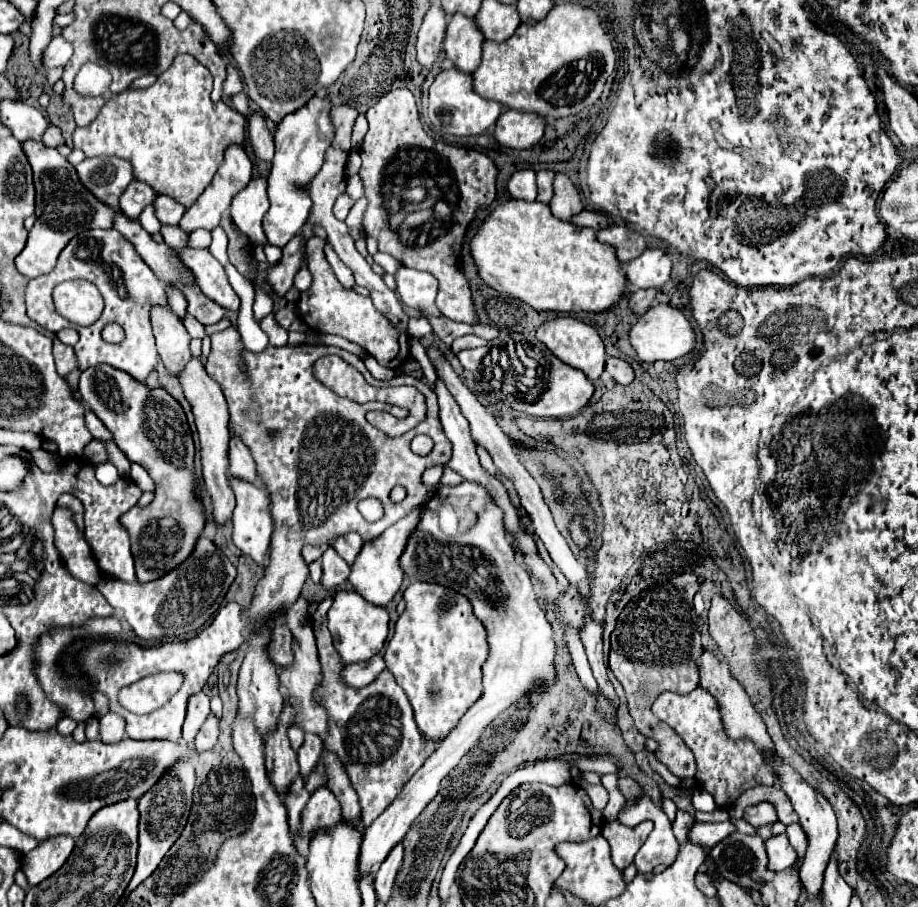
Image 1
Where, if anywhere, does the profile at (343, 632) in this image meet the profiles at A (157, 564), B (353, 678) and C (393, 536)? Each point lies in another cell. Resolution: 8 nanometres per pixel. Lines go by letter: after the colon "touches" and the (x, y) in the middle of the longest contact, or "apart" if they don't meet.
A: apart
B: touches (365, 661)
C: touches (368, 601)

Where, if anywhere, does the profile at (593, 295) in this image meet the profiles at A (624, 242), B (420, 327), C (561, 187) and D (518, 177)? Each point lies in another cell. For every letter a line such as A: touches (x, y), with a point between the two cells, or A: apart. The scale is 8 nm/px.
A: touches (609, 244)
B: apart
C: touches (554, 215)
D: touches (522, 199)

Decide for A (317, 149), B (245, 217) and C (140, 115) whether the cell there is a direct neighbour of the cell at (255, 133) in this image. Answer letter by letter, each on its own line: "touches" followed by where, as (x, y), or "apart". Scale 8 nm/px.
A: touches (273, 146)
B: apart
C: touches (245, 131)

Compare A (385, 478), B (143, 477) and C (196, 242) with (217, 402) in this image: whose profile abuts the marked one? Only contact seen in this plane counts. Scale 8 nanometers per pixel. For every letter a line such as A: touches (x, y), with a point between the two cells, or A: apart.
A: touches (222, 393)
B: apart
C: apart

